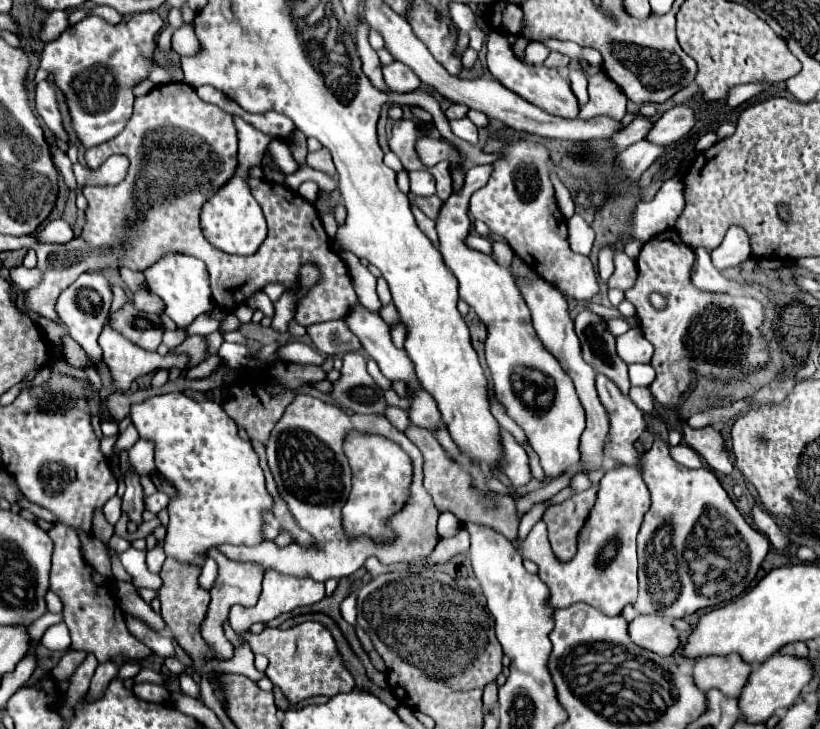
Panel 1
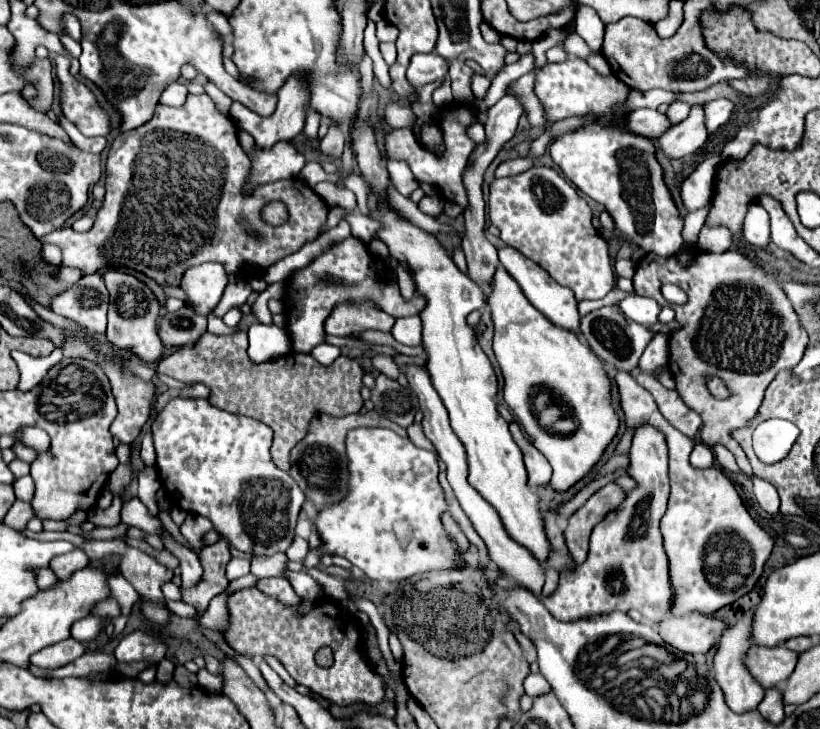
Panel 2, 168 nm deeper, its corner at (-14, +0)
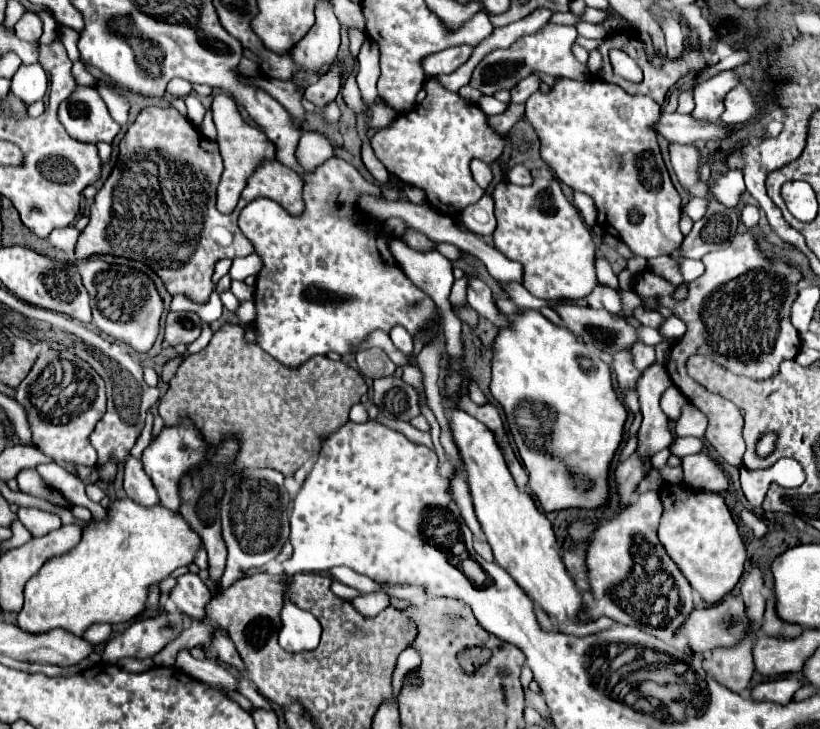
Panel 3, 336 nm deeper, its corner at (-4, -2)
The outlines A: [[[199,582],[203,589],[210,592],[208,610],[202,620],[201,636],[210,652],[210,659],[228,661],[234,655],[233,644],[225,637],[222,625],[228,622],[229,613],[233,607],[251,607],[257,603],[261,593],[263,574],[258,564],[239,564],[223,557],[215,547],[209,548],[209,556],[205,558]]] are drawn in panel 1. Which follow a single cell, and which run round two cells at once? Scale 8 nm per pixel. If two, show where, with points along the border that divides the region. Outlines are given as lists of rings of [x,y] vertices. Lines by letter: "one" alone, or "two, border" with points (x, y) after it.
A: two, border (209, 556), (217, 563), (218, 567), (210, 589)

